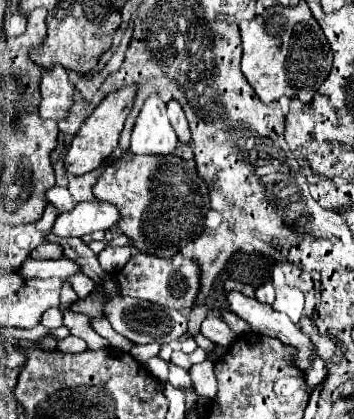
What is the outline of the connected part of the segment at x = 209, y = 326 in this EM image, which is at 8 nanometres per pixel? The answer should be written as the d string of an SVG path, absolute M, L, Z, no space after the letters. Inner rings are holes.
M212 314L204 318L200 332L202 332L208 340L212 340L214 344L224 346L224 348L228 348L228 346L234 342L234 338L236 338L236 334L228 328L228 324L226 324L222 318L212 316Z

